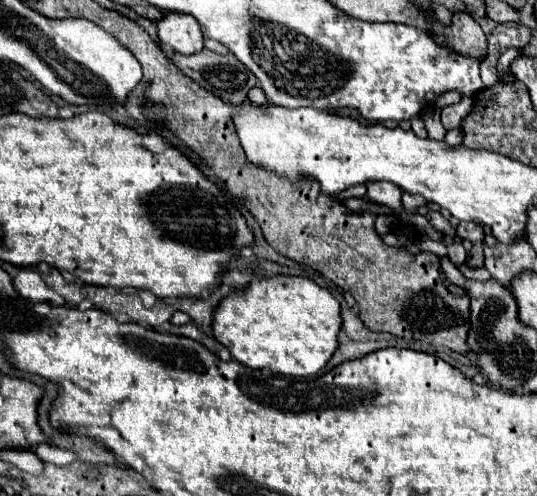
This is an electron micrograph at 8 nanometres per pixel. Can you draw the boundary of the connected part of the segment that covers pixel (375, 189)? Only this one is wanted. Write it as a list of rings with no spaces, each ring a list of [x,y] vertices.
[[[372,182],[372,184],[366,184],[368,186],[368,198],[376,204],[382,204],[382,206],[388,206],[390,210],[394,212],[400,212],[402,210],[402,204],[400,204],[400,196],[402,196],[402,190],[396,188],[396,184],[388,184],[388,182]]]

